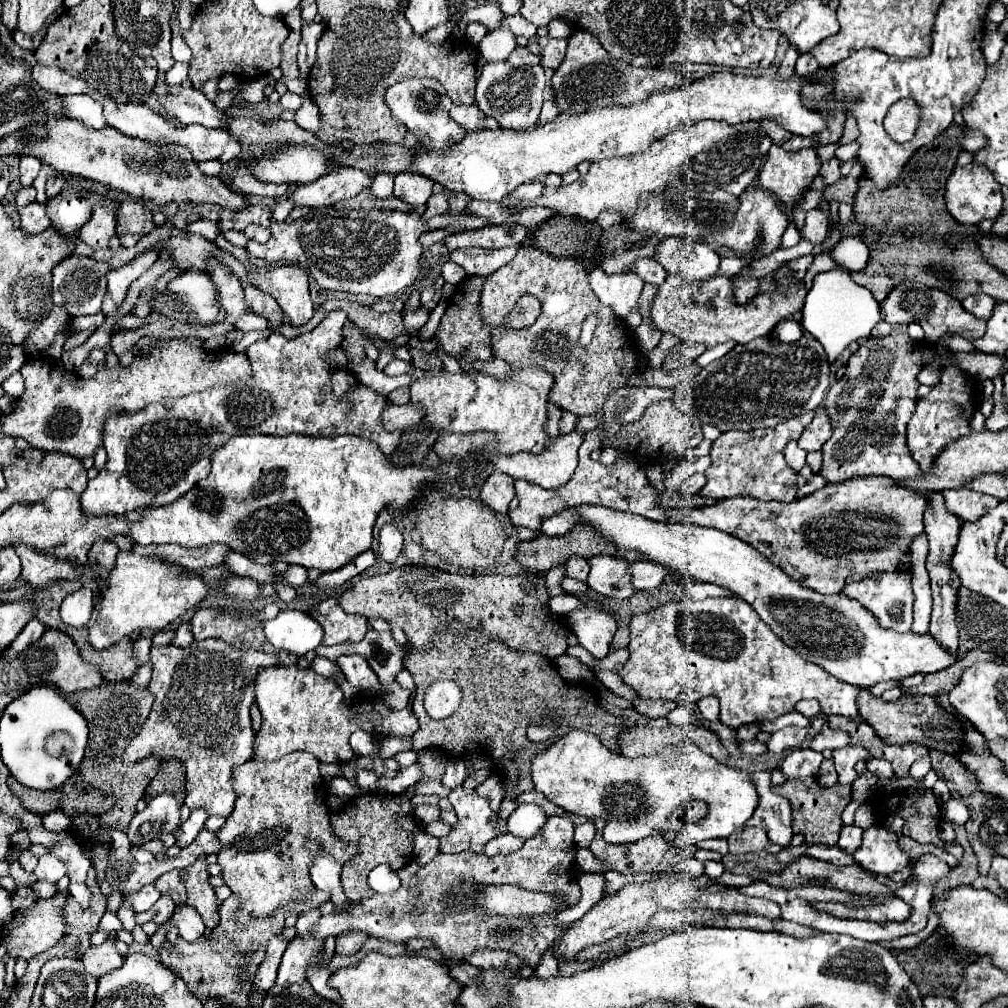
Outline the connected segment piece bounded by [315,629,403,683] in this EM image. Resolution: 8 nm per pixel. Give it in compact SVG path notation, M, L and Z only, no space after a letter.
M369 629L365 639L359 641L359 645L319 645L315 653L317 657L325 657L331 661L335 661L341 655L363 655L371 669L377 673L381 683L393 681L395 675L403 669L403 649L395 643L389 631L379 633Z

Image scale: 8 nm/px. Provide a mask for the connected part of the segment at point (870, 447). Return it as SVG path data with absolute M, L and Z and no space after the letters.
M895 331L885 337L879 335L877 339L869 339L849 357L843 379L839 379L827 391L823 401L823 407L827 409L827 415L833 425L833 435L823 445L823 467L819 471L819 475L827 483L843 483L865 475L887 475L897 481L921 477L923 471L917 465L917 461L911 457L907 449L907 435L905 435L905 427L917 405L917 387L919 387L917 373L923 367L921 351L923 351L923 343L911 341L907 331Z

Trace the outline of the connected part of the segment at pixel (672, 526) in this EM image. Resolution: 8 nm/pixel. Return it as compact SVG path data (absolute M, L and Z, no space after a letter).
M583 505L577 509L583 521L599 529L615 545L639 551L651 561L682 576L715 583L745 599L787 647L795 649L809 663L823 667L833 677L855 687L869 689L881 681L901 681L915 673L935 673L957 659L949 657L949 653L945 653L945 649L941 649L941 645L937 645L929 635L917 635L911 631L899 633L881 627L869 609L845 593L821 595L815 589L797 585L789 575L785 575L785 571L753 549L753 545L729 533L693 523L657 523L641 515L595 505Z

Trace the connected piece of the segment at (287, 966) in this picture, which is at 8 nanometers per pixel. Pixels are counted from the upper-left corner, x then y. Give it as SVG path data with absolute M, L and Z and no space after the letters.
M313 937L293 939L283 953L275 983L281 987L291 987L295 983L305 981L305 971L311 965L311 957L321 949L323 949L323 941L317 941Z

